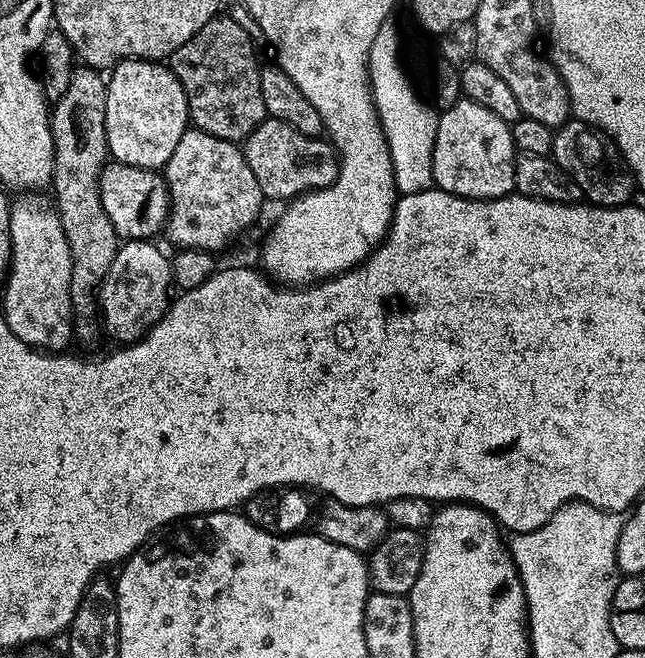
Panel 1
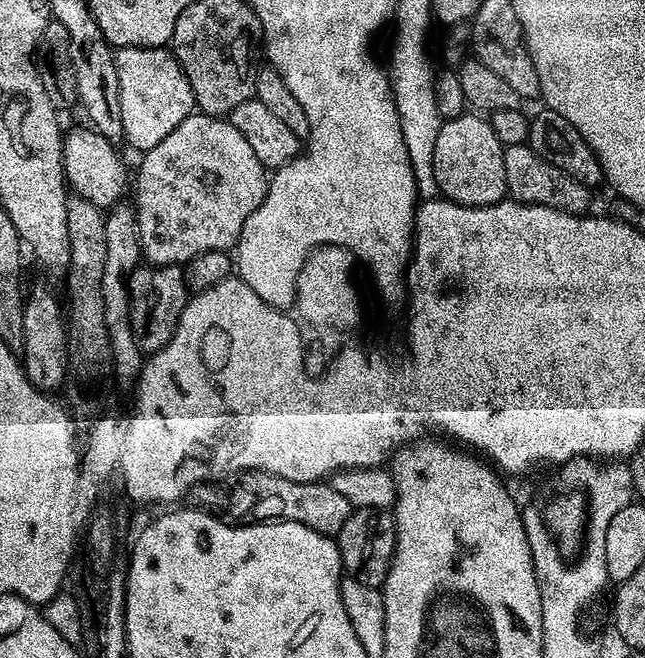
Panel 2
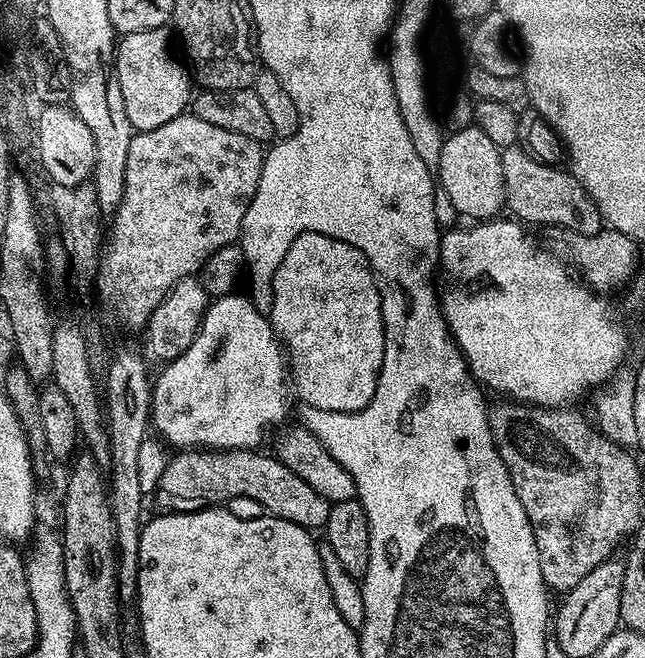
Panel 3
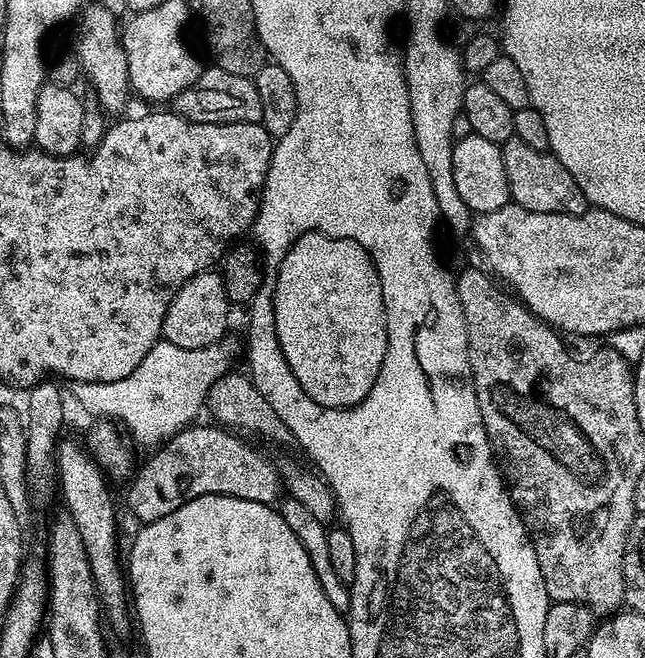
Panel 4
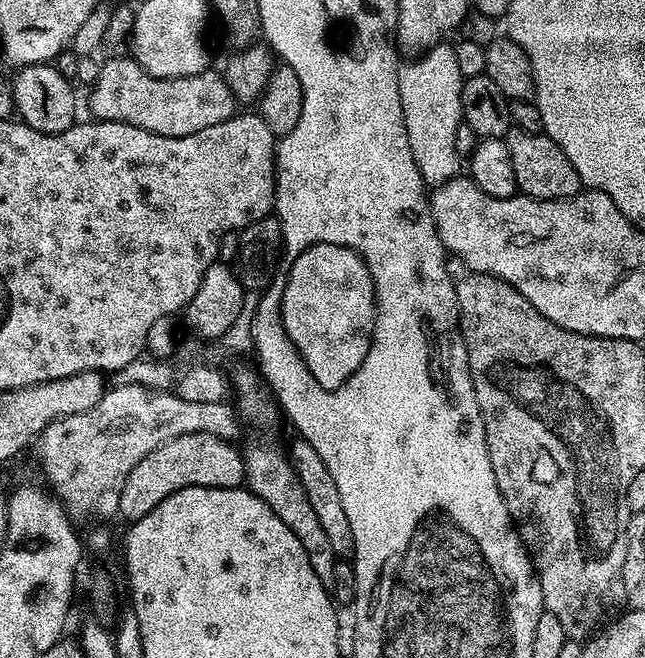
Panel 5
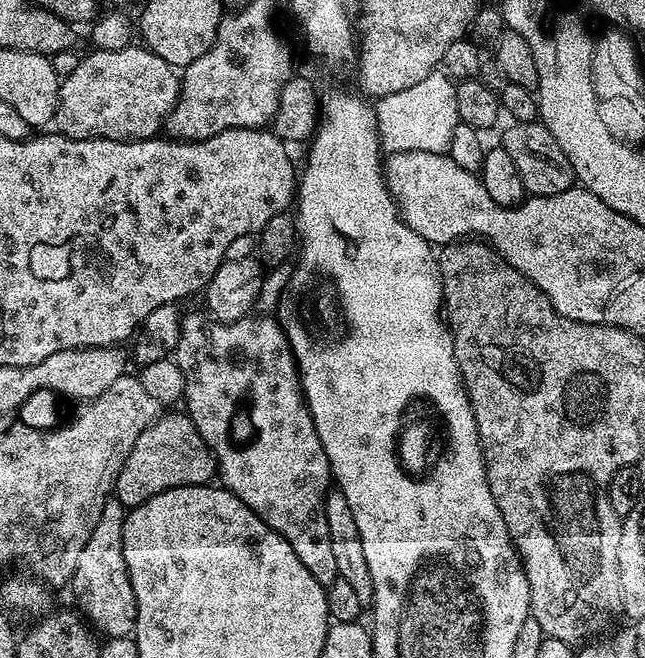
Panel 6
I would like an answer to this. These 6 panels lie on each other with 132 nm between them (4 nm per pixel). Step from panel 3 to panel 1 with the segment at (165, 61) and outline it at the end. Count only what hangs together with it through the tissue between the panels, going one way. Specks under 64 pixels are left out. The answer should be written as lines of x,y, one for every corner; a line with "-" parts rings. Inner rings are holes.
123,60
123,62
111,69
106,83
108,86
108,93
106,94
106,138
108,139
109,157
117,164
129,164
130,166
151,168
153,170
163,169
170,158
170,154
174,154
174,149
178,146
178,138
182,138
182,134
187,132
190,127
188,119
188,95
182,90
182,82
178,82
178,78
173,74
171,67
165,66
163,63
155,60

